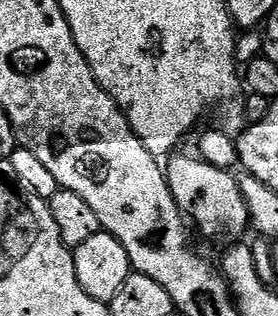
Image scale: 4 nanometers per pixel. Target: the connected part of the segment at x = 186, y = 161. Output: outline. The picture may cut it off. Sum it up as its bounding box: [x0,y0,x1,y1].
[165,153,250,238]

